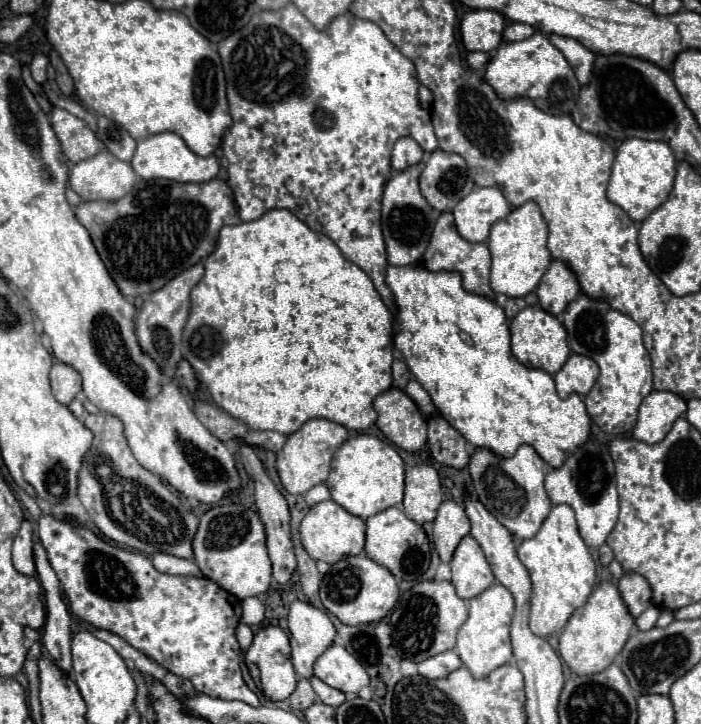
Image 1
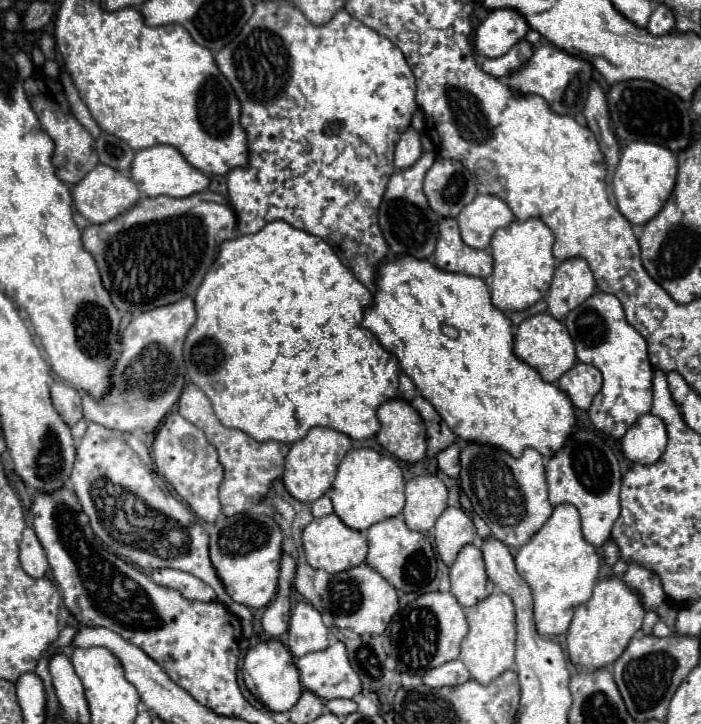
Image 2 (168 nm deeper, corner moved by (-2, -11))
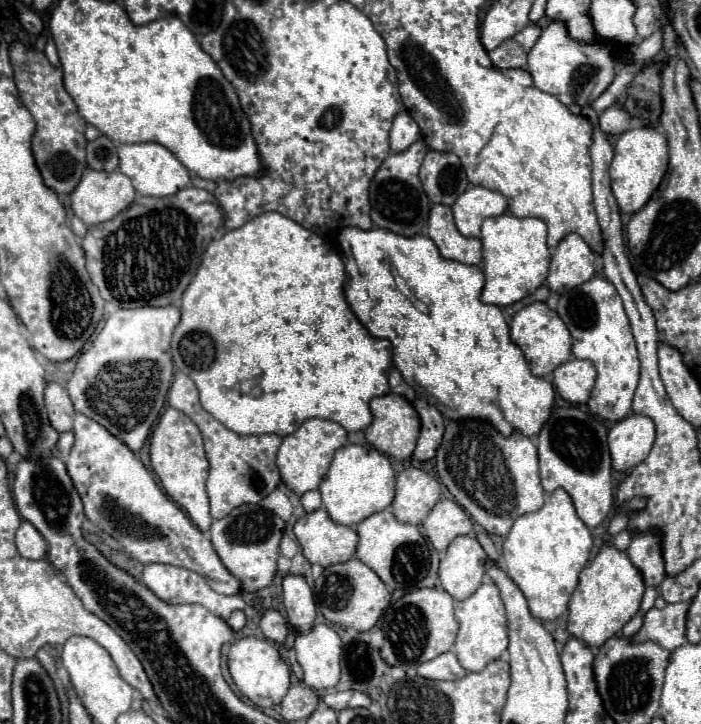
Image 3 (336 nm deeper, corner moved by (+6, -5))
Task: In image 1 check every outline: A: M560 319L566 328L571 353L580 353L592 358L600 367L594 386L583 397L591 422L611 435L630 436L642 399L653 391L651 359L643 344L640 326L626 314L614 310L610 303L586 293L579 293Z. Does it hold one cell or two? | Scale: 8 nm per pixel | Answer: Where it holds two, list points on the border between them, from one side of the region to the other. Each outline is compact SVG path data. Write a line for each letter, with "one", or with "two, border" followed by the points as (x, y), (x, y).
A: one

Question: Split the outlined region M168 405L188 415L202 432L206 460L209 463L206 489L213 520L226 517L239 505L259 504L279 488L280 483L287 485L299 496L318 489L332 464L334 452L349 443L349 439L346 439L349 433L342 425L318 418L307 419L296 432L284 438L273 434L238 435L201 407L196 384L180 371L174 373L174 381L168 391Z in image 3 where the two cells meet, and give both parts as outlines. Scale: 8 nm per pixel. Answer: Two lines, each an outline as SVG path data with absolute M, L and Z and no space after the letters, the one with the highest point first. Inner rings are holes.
M176 371L172 387L168 391L168 405L185 413L202 432L209 477L206 481L210 515L213 520L226 517L239 505L259 504L281 483L276 456L283 437L273 434L238 435L224 427L208 411L201 407L196 384L186 373Z
M307 419L296 432L286 435L283 438L278 454L276 456L276 465L280 474L281 483L284 483L296 493L296 495L305 495L308 491L318 489L318 485L323 481L332 464L334 452L340 447L349 443L349 433L334 421L327 419Z

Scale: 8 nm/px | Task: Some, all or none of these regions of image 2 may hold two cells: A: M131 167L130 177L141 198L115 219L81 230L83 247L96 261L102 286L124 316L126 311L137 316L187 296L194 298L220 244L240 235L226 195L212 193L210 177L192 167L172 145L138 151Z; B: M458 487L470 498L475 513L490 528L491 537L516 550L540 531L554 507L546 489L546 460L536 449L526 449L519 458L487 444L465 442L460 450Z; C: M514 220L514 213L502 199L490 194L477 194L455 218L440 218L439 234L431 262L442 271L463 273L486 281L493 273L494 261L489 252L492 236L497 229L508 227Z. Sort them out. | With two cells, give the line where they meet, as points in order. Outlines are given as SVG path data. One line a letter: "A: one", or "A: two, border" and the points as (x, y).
A: two, border (210, 188), (181, 197), (165, 194), (141, 196)
B: one
C: two, border (455, 217), (461, 238), (473, 248), (488, 250)

